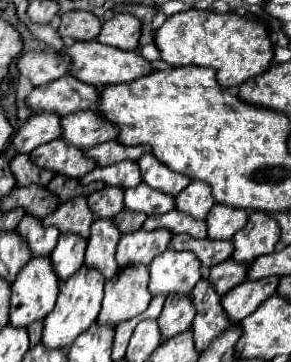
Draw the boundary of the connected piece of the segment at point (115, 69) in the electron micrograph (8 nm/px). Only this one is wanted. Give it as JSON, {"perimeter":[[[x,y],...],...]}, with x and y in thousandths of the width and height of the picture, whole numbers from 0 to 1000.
{"perimeter":[[[330,110],[261,116],[254,127],[227,133],[220,144],[241,149],[241,160],[247,160],[241,204],[275,215],[282,227],[330,238],[330,243],[412,232],[412,227],[460,227],[460,215],[488,215],[488,210],[529,199],[522,177],[502,160],[488,160],[467,138],[412,138],[412,133],[392,133],[392,127],[371,127],[371,122],[344,122]]]}

